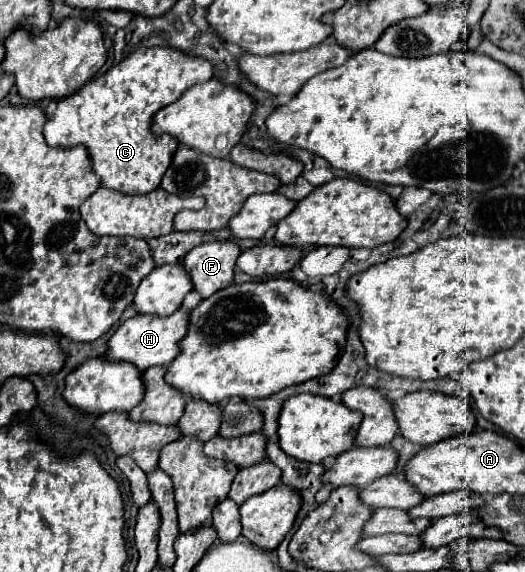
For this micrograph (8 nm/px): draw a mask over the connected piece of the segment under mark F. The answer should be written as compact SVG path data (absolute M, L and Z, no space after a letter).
M210 241L194 247L184 257L184 265L192 277L194 291L206 299L228 287L234 279L238 255L240 247L232 241Z

